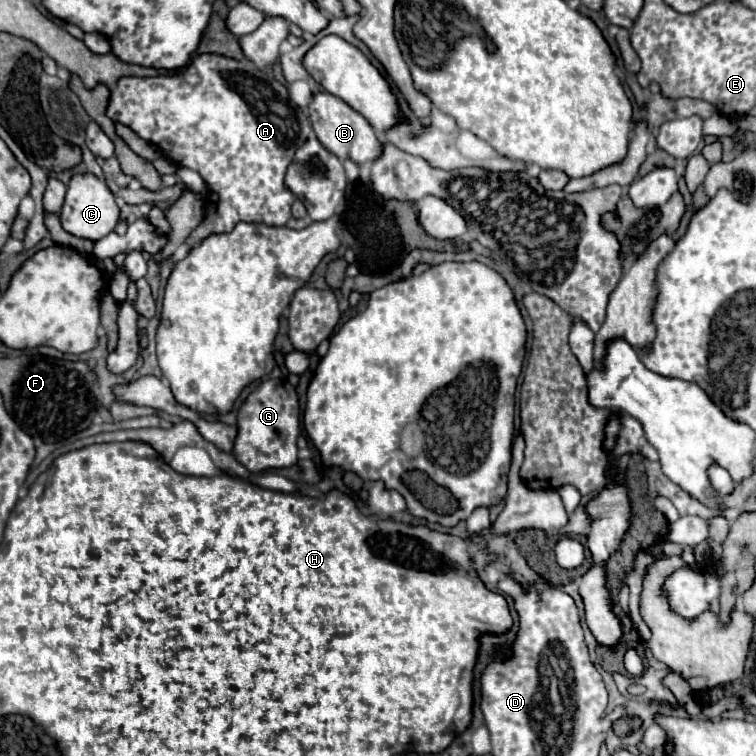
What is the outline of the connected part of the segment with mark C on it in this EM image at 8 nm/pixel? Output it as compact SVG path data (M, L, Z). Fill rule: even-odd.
M84 173L84 175L72 177L72 181L68 185L64 207L60 211L60 219L62 219L62 227L68 233L82 237L82 239L98 241L98 239L106 237L110 231L114 231L114 227L120 221L120 209L114 201L112 191L106 187L106 183L92 173Z

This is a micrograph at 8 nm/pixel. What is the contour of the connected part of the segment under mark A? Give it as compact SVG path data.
M196 55L184 69L158 77L122 77L112 89L108 103L108 115L112 121L130 127L144 141L154 145L162 157L178 167L198 171L208 187L204 221L186 239L188 249L204 241L214 233L230 233L236 223L264 223L286 225L292 217L290 207L294 193L284 185L284 175L294 159L298 147L308 139L312 125L308 113L304 115L296 107L282 83L264 69L256 69L248 59L230 59L224 55Z

